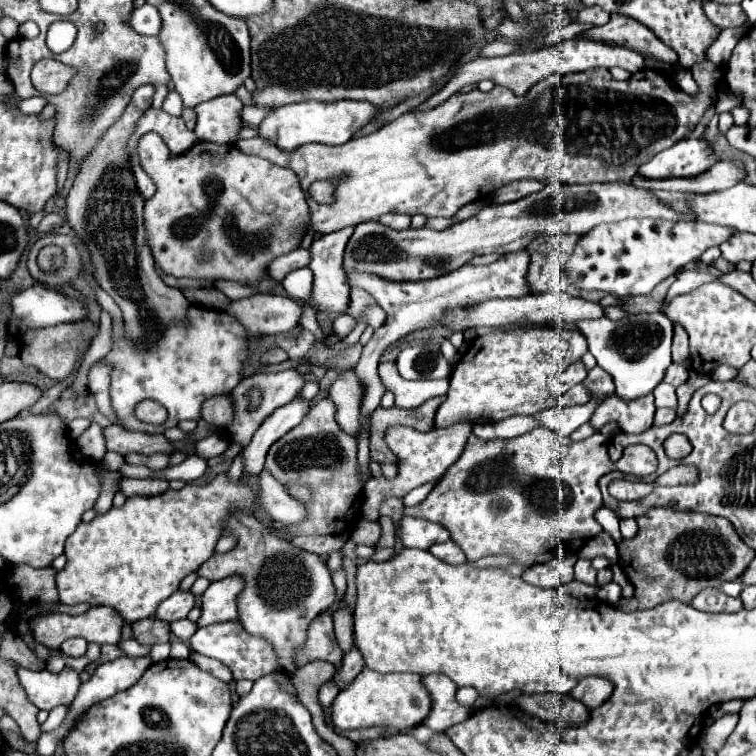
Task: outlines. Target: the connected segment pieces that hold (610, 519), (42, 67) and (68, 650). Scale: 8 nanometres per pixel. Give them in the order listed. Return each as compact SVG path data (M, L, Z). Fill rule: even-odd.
M603 507L601 511L597 511L597 521L601 523L603 531L609 533L615 541L621 541L621 539L623 539L623 537L619 535L619 519L617 519L617 515L615 515L611 509Z
M41 59L31 73L31 81L33 87L41 93L47 95L57 95L61 91L65 91L65 87L69 85L69 81L75 77L77 69L63 65L61 61L55 59Z
M67 639L63 645L61 645L61 651L69 657L81 657L85 655L87 651L87 641L85 639Z

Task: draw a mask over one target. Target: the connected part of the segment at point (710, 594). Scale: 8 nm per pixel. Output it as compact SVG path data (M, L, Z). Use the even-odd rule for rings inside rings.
M705 589L705 593L699 593L691 605L705 613L737 613L743 609L741 599L727 597L721 589Z

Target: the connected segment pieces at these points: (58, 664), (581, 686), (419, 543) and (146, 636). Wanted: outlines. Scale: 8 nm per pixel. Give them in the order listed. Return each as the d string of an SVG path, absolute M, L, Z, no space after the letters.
M51 649L51 655L47 659L47 669L49 671L61 671L65 667L65 661L61 657L61 651L59 649Z
M585 677L585 681L579 681L577 687L569 691L569 697L581 701L589 711L607 701L609 695L611 695L611 683L601 681L601 677Z
M403 515L399 521L399 537L405 547L415 549L429 549L435 543L447 541L451 535L439 523L431 523L421 517L407 517Z
M155 617L135 621L131 627L133 627L133 637L135 637L139 643L145 643L145 645L167 643L169 637L171 637L169 625L163 623L163 621L159 621L159 619L155 619Z

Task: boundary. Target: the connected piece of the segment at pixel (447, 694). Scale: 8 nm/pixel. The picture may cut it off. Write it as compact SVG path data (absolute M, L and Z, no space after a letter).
M437 673L427 675L423 677L423 685L431 695L431 713L423 725L435 731L445 731L471 715L471 707L463 707L455 701L457 687L453 687L453 681L449 681L449 677Z

